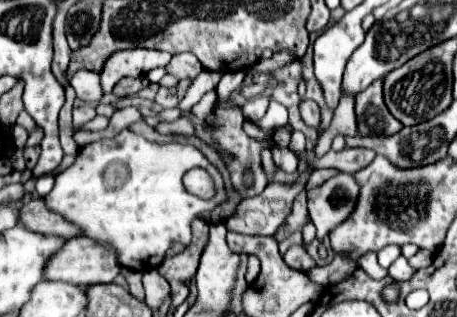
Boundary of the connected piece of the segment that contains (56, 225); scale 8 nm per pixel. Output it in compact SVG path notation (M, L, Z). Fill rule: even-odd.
M42 198L34 200L34 208L32 210L32 200L26 202L20 208L20 226L24 226L26 230L38 232L38 234L52 234L52 236L60 236L60 238L74 238L80 236L80 230L72 224L68 224L62 216L46 210Z

